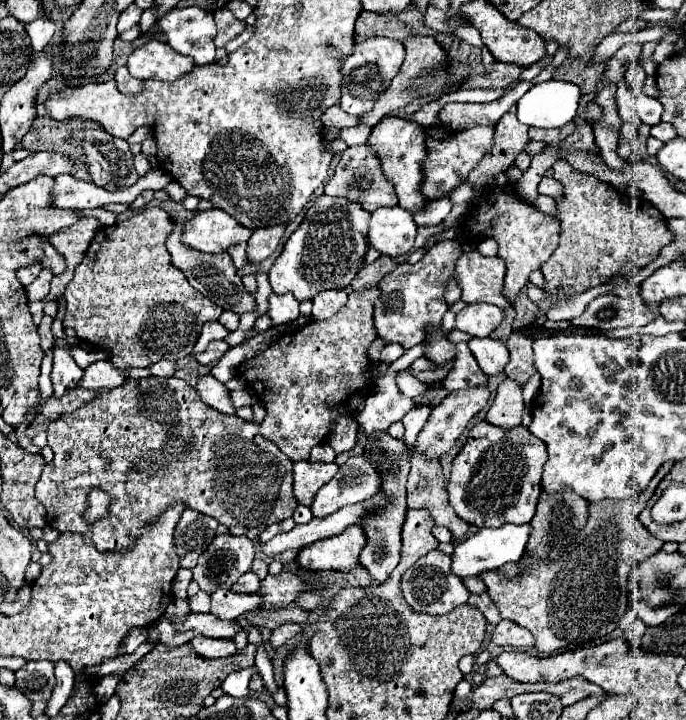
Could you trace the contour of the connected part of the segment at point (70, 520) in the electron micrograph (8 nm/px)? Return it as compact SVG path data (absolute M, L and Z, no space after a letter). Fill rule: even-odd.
M177 377L127 379L125 385L103 391L81 409L51 421L47 441L55 457L43 467L35 489L37 499L47 509L47 525L59 533L81 533L85 539L93 541L99 551L129 547L137 539L139 529L153 521L175 499L181 499L185 507L215 517L229 527L231 535L243 535L253 541L265 527L291 517L297 507L297 499L293 497L293 461L281 453L275 443L259 435L255 421L223 415L207 407L197 391ZM91 489L101 489L111 497L105 517L93 523L85 519Z

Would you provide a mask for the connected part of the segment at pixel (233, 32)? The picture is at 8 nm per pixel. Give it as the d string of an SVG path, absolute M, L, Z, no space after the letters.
M229 9L215 11L215 25L217 25L217 37L215 37L217 47L225 47L227 41L231 41L239 33L243 33L247 27L245 21L233 17L233 13Z

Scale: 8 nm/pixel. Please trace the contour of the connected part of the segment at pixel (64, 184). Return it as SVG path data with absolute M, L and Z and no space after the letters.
M57 175L51 189L51 203L59 209L95 209L107 203L133 203L139 193L141 189L137 183L131 189L111 193L95 187L95 183L79 181L71 175Z

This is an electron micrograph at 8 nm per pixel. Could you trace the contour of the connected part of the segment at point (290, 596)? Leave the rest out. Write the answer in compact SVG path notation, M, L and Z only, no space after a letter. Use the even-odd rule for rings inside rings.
M281 571L277 577L267 575L261 585L261 593L265 595L263 607L285 607L293 603L299 591L311 587L319 587L319 585L307 585L295 571Z

